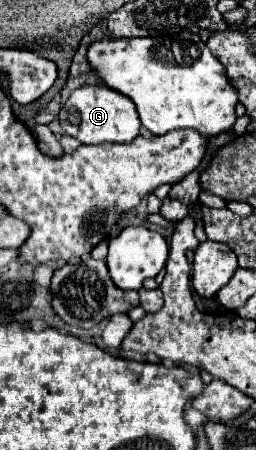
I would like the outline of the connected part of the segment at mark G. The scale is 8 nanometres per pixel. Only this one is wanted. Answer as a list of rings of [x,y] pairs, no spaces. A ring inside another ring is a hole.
[[[87,84],[73,90],[57,118],[63,130],[81,144],[103,144],[103,142],[127,144],[135,140],[135,136],[139,136],[139,128],[141,128],[139,116],[135,112],[135,104],[131,104],[127,96],[121,96],[119,92],[103,84]]]

